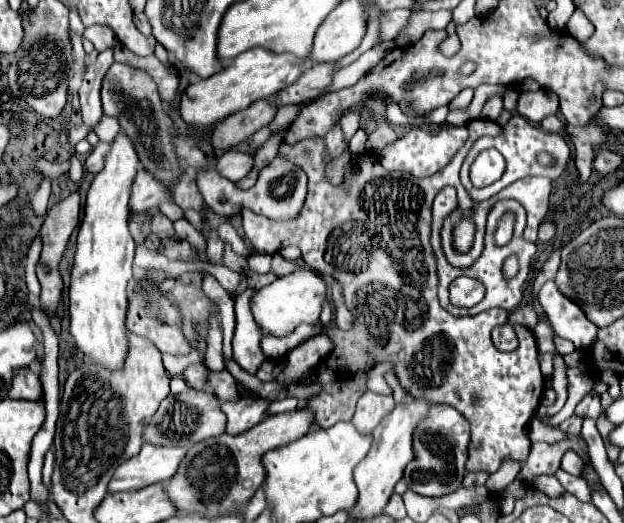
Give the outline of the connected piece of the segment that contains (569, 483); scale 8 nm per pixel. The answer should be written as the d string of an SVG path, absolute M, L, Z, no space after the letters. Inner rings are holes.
M556 471L556 479L562 483L562 487L576 495L580 501L590 501L590 487L588 483L582 479L582 477L572 477L570 473L564 473L564 471Z

